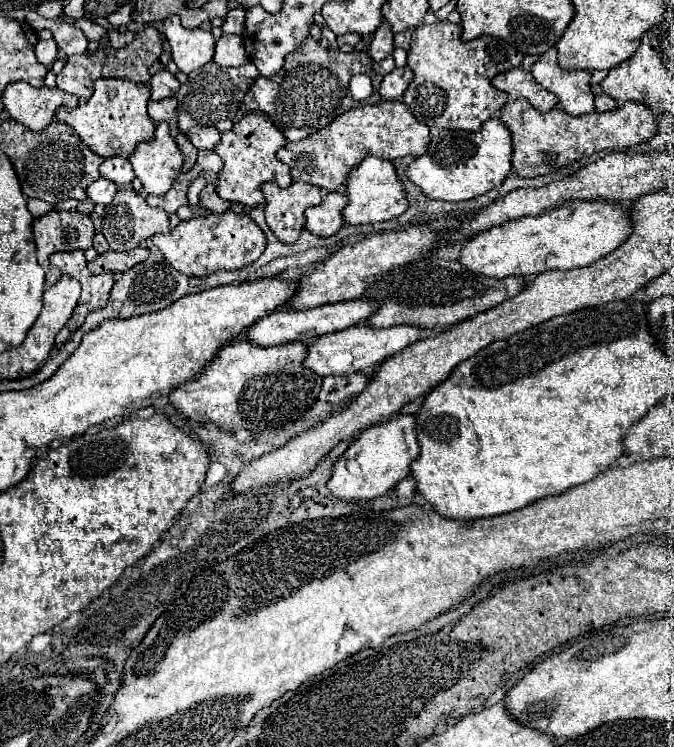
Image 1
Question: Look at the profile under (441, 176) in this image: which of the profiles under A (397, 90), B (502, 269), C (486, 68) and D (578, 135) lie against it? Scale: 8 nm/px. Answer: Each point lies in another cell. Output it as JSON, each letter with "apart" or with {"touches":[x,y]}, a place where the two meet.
{"A":"apart","B":"apart","C":{"touches":[464,129]},"D":{"touches":[510,136]}}

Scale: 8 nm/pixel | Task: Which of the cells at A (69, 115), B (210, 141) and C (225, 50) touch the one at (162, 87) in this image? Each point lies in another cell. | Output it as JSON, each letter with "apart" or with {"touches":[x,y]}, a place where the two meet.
{"A":{"touches":[149,92]},"B":"apart","C":"apart"}

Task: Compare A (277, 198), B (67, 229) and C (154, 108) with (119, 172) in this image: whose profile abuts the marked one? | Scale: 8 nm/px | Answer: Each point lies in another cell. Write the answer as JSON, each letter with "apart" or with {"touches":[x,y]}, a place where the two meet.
{"A":"apart","B":"apart","C":"apart"}

